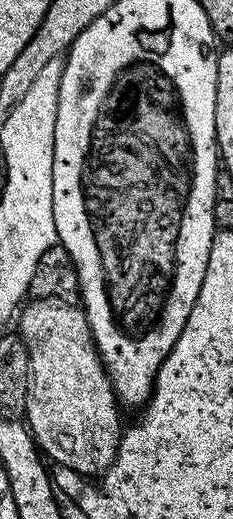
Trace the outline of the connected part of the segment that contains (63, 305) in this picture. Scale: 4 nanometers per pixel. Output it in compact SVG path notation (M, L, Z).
M31 300L21 310L17 321L17 332L30 356L30 394L24 417L30 432L34 434L34 440L38 442L39 450L54 465L63 465L84 477L94 479L105 474L106 468L116 459L123 430L118 429L120 405L110 386L110 377L102 367L102 358L94 345L86 312L77 304L65 300Z

